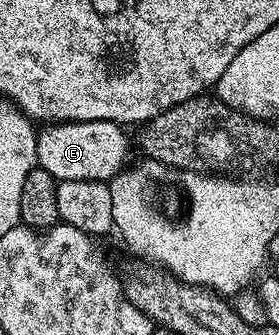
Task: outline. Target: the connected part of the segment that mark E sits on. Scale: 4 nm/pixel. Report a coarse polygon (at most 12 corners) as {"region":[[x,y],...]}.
{"region":[[58,122],[37,133],[55,181],[108,182],[130,148],[119,123]]}

